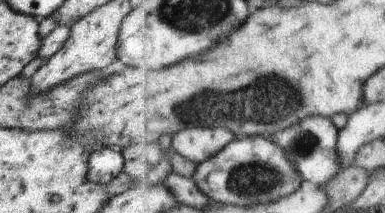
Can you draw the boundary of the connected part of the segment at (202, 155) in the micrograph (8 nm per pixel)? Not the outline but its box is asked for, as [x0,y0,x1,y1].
[170,127,236,164]

